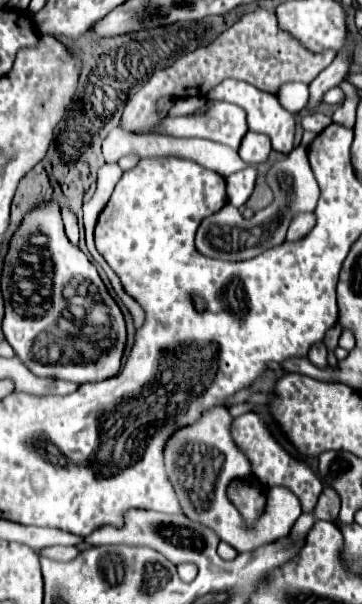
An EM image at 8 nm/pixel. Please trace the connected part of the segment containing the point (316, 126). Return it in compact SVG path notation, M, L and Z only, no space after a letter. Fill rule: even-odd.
M311 114L311 120L309 120L309 116L305 116L305 118L301 120L303 130L311 130L311 132L321 132L321 130L325 130L329 124L331 124L331 118L327 118L325 114Z

